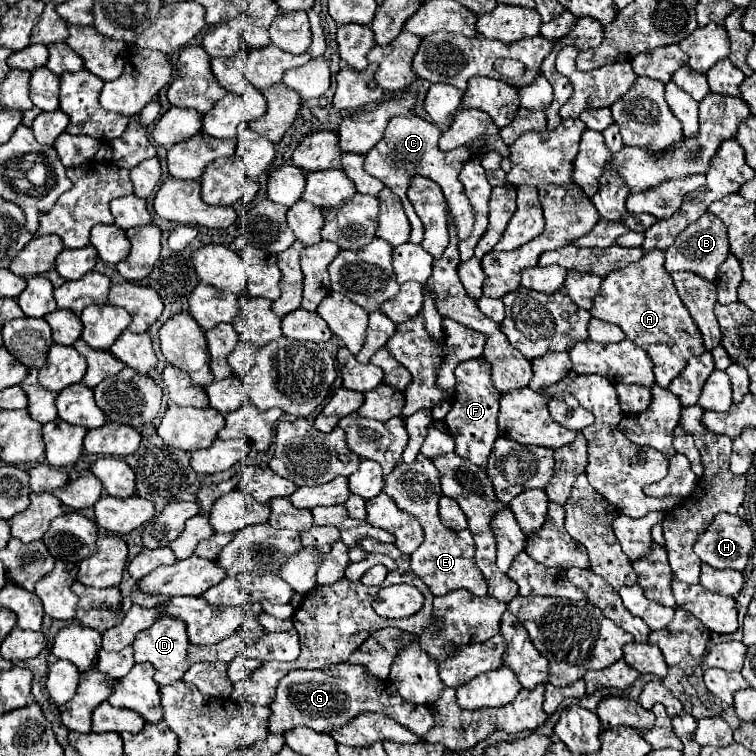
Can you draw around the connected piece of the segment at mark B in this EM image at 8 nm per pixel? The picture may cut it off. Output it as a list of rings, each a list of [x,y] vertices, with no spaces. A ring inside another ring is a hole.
[[[705,212],[695,224],[689,224],[675,238],[671,248],[665,252],[665,268],[669,272],[677,272],[677,270],[699,272],[699,276],[703,276],[705,280],[715,280],[717,268],[719,268],[719,264],[723,264],[727,254],[729,254],[729,240],[727,240],[725,224],[717,216]]]

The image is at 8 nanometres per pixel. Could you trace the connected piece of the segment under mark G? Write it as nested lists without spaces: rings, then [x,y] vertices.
[[[335,664],[319,670],[291,670],[277,684],[277,696],[273,700],[269,716],[269,732],[283,734],[287,728],[307,726],[317,732],[331,732],[343,728],[353,716],[361,712],[383,712],[409,732],[423,738],[433,724],[433,716],[427,706],[405,702],[391,682],[371,680],[363,668],[353,664]]]

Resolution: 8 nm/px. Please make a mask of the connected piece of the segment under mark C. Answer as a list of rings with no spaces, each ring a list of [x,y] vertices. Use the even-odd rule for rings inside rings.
[[[395,116],[395,118],[389,120],[383,138],[365,156],[365,170],[371,176],[375,176],[377,180],[381,180],[395,194],[401,196],[401,200],[405,204],[407,218],[411,222],[411,238],[409,238],[409,242],[413,242],[413,244],[421,244],[421,240],[423,240],[423,224],[419,222],[417,214],[413,212],[413,208],[411,208],[411,204],[407,200],[409,180],[415,174],[427,176],[427,178],[435,180],[441,186],[445,200],[447,200],[447,206],[451,210],[453,224],[455,224],[459,240],[465,240],[471,234],[473,224],[475,224],[475,216],[473,216],[471,204],[469,204],[467,196],[463,194],[463,184],[459,182],[457,176],[459,176],[459,168],[463,168],[463,164],[467,160],[471,160],[471,156],[475,156],[475,150],[483,146],[485,138],[475,140],[475,144],[467,144],[467,148],[457,148],[455,152],[441,152],[439,146],[437,146],[437,140],[439,140],[439,128],[433,122],[429,122],[425,118],[419,118],[419,116],[411,116],[411,118],[409,116]]]

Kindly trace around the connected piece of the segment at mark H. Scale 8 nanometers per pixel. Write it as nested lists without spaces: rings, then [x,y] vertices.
[[[719,512],[693,550],[709,566],[745,570],[753,544],[753,532],[743,518],[725,518],[725,512]]]

